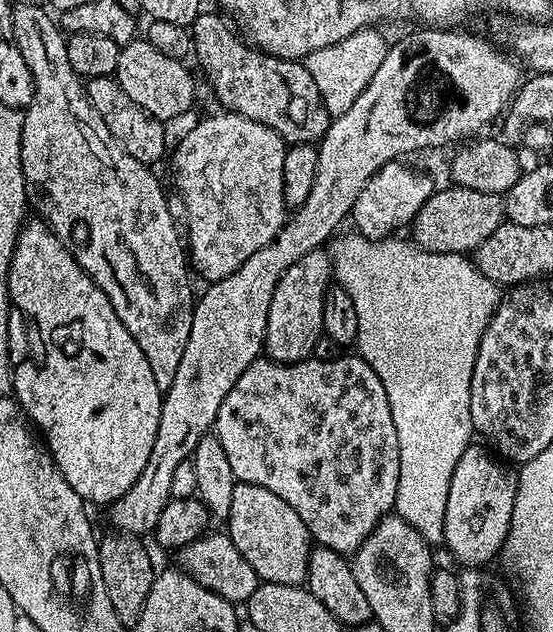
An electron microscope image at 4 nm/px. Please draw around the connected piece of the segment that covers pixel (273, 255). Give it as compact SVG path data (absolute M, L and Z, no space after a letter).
M460 28L417 30L420 30L417 34L408 34L401 42L393 41L389 45L386 60L382 60L378 72L374 72L374 80L366 84L362 96L358 96L358 100L354 100L354 104L350 104L344 114L335 115L329 121L328 131L318 143L314 188L310 188L310 196L306 196L304 203L295 207L278 236L274 236L266 248L258 248L258 252L254 252L254 256L250 256L242 268L222 280L205 285L204 295L195 299L190 340L186 340L186 352L182 352L182 364L178 364L174 384L163 391L158 436L154 436L150 460L146 468L142 468L142 476L138 476L134 488L130 488L130 492L107 507L108 522L113 531L133 536L151 535L155 531L158 516L162 516L162 508L166 508L166 504L173 499L170 484L174 468L191 459L194 448L198 448L200 441L215 427L218 408L222 408L226 392L230 392L230 388L238 384L238 376L242 376L242 372L246 372L246 368L250 368L250 364L261 357L266 336L266 316L270 316L270 300L274 297L274 288L278 288L278 280L282 280L284 273L292 264L302 260L306 252L321 249L341 229L339 226L351 215L354 200L358 200L358 192L366 188L370 176L374 176L382 164L403 159L408 156L404 154L412 154L415 150L432 150L435 146L448 146L451 142L460 144L475 139L487 122L494 121L496 117L499 119L507 111L522 85L521 67L513 55L493 44L487 37L484 39L476 34L463 34Z

